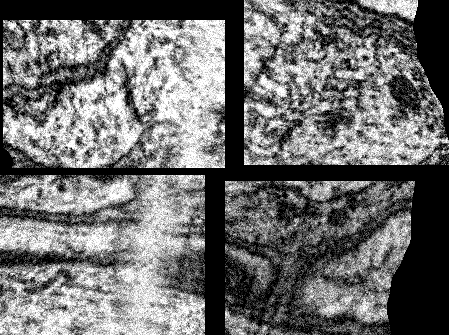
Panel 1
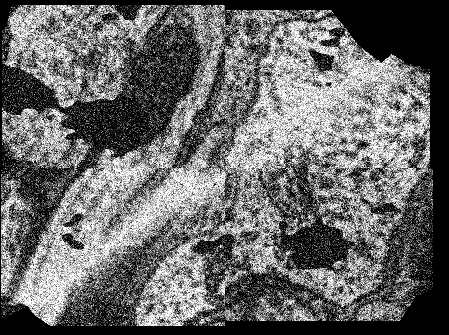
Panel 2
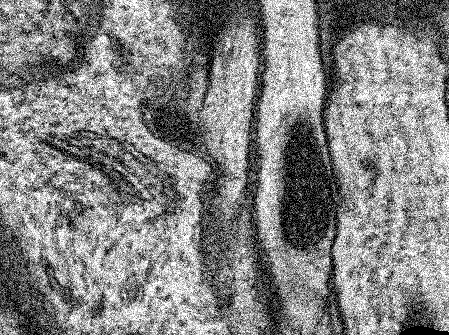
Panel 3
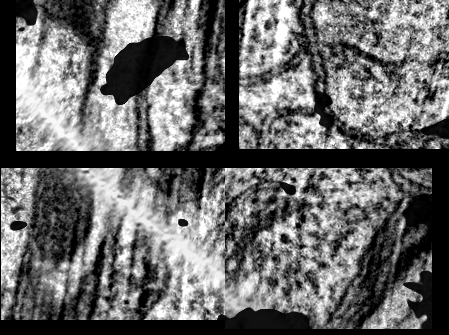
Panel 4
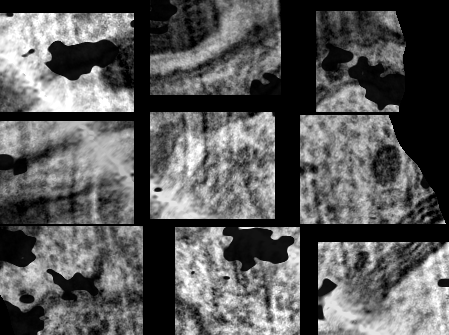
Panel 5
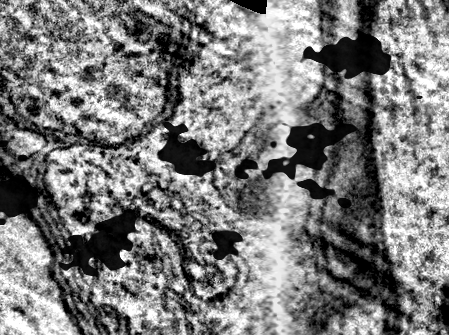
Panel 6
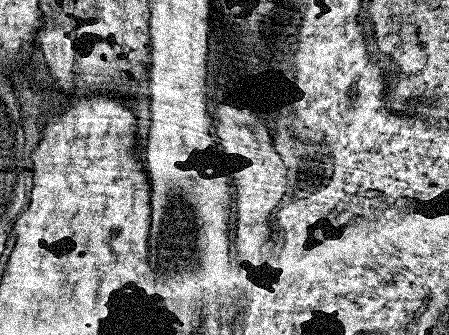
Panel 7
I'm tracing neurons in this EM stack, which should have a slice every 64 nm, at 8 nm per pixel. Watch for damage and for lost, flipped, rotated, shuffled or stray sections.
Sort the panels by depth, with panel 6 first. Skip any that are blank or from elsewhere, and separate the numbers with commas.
6, 1, 4, 5, 2, 3, 7

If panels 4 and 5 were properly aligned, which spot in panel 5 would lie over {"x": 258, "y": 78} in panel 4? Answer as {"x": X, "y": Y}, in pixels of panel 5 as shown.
{"x": 99, "y": 234}

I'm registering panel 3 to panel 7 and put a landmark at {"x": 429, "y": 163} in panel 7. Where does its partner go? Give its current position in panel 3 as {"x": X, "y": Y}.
{"x": 21, "y": 109}

